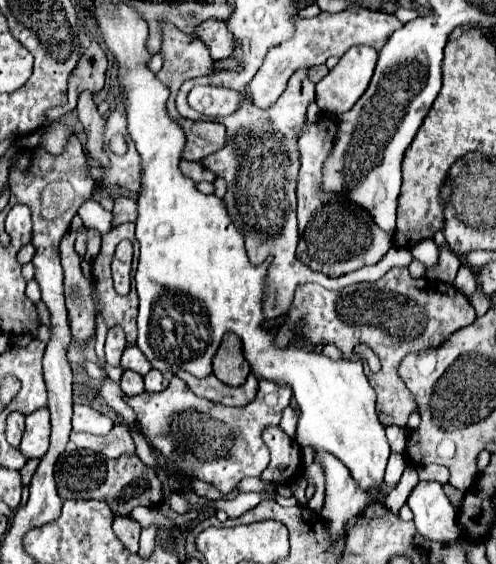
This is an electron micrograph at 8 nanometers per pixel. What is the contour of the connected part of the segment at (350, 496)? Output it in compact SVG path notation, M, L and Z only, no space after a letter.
M316 452L314 460L322 464L326 478L326 498L324 508L320 510L320 518L326 522L330 542L336 542L338 538L344 538L348 520L374 502L374 496L358 490L346 466L330 452Z

